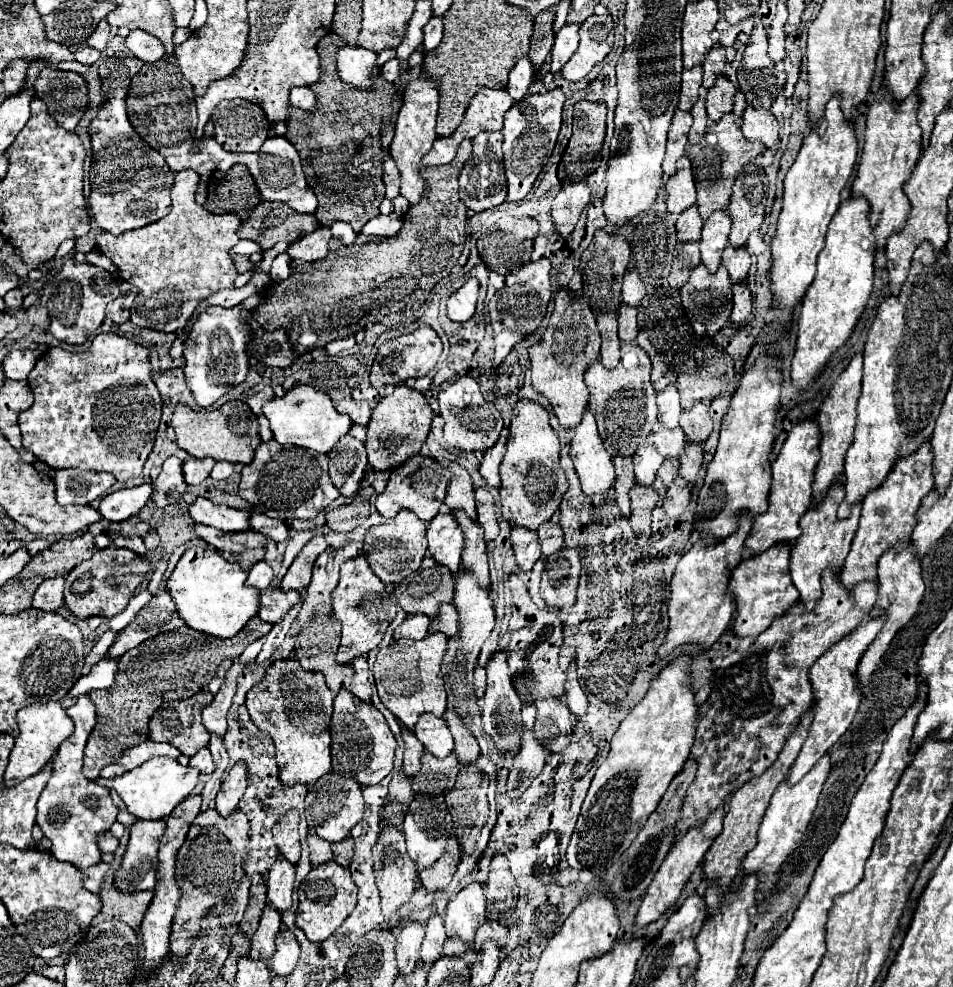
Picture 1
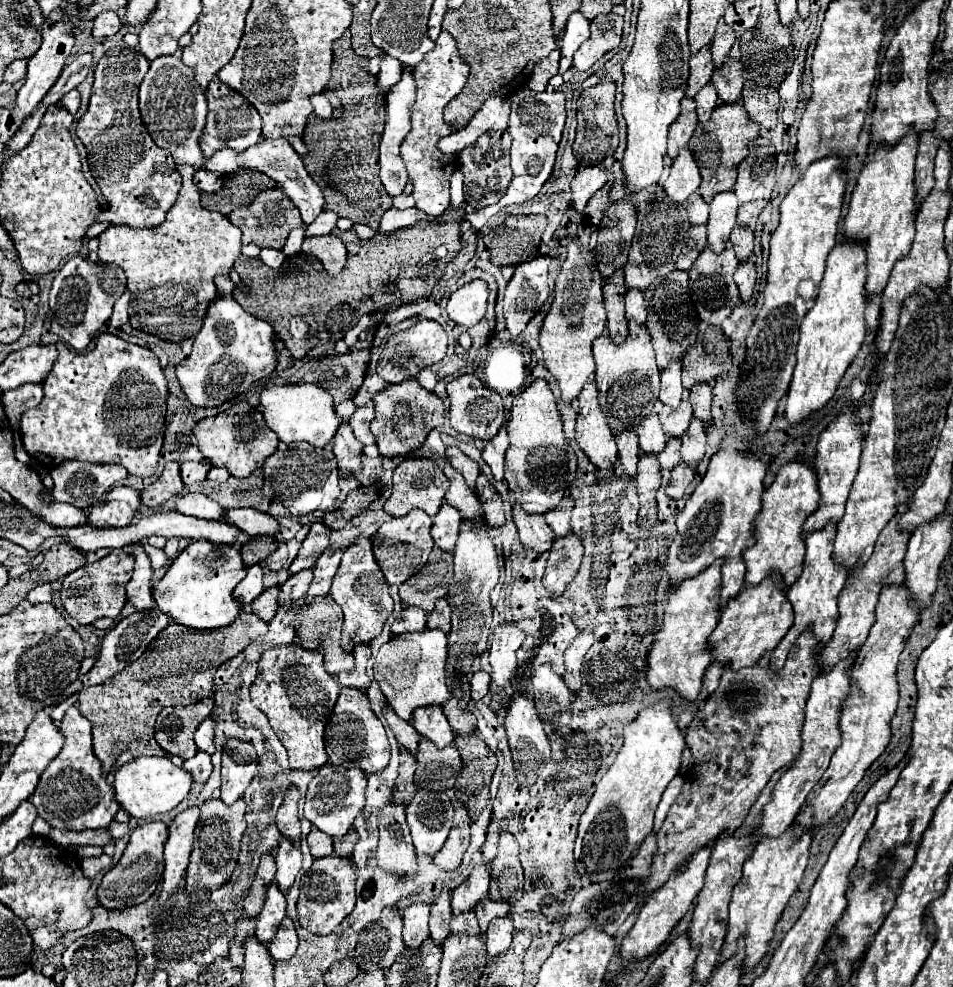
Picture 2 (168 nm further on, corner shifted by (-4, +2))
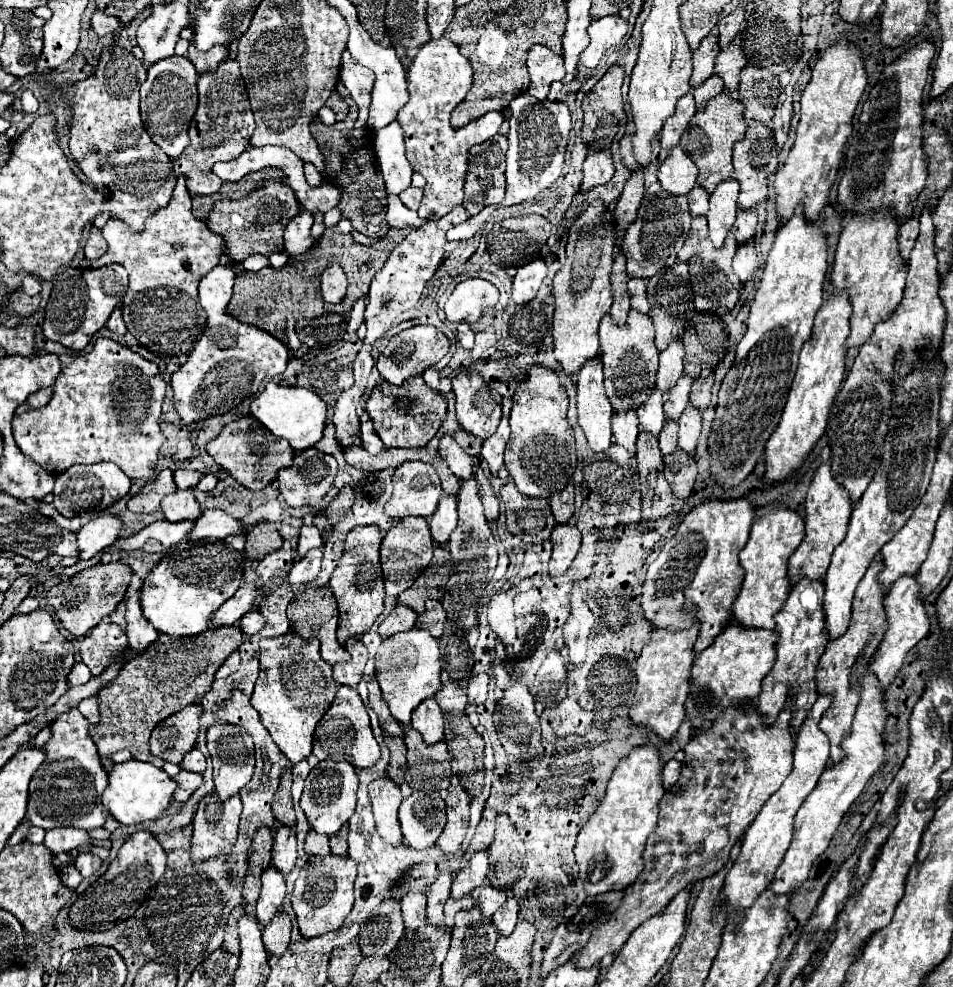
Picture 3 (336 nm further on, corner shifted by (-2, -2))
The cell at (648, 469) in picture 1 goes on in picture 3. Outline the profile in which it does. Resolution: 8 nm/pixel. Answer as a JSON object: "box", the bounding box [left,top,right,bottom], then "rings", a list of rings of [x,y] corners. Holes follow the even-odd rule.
{"box":[635,390,665,436],"rings":[[[655,390],[637,410],[635,410],[637,418],[639,418],[639,426],[643,432],[659,436],[663,422],[665,422],[665,414],[663,414],[663,402],[661,402],[661,394],[659,390]]]}

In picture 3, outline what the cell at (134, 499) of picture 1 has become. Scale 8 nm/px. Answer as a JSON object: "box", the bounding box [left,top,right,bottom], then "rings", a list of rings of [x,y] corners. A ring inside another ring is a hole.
{"box":[77,512,123,560],"rings":[[[103,512],[101,516],[89,520],[79,532],[77,532],[77,548],[79,548],[79,558],[89,560],[103,548],[109,548],[117,538],[123,528],[123,520],[117,514]]]}

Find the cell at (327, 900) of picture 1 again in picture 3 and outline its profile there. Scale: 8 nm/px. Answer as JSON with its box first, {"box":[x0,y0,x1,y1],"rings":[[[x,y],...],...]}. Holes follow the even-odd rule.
{"box":[291,856,355,938],"rings":[[[311,856],[307,866],[301,870],[295,890],[291,896],[291,904],[297,916],[297,924],[303,938],[321,936],[327,932],[335,932],[341,928],[345,916],[353,908],[353,882],[355,882],[355,862],[343,856]]]}

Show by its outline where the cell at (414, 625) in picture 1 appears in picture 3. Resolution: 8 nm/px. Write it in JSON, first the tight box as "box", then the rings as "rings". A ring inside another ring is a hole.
{"box":[379,606,417,638],"rings":[[[397,606],[391,616],[387,616],[381,624],[379,624],[379,634],[381,638],[389,638],[397,632],[409,632],[413,626],[415,626],[415,620],[417,620],[417,614],[415,610],[407,608],[407,606]]]}

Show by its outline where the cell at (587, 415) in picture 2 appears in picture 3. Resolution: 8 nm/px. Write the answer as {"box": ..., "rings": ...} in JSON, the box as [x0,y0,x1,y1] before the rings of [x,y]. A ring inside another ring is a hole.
{"box":[577,360,613,454],"rings":[[[599,360],[587,362],[587,366],[583,366],[583,370],[579,372],[579,378],[577,378],[577,414],[579,414],[577,424],[585,432],[585,438],[591,446],[591,450],[597,454],[601,454],[601,452],[605,454],[611,446],[611,414],[613,414],[613,408],[611,408],[611,404],[605,396],[605,390],[603,390],[603,366]]]}

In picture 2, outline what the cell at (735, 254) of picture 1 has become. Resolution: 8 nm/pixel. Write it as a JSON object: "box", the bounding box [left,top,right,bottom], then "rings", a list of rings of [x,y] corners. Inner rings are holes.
{"box":[729,224,753,262],"rings":[[[737,224],[737,226],[731,230],[729,242],[731,242],[731,248],[735,250],[739,262],[747,260],[747,258],[751,256],[751,252],[753,252],[753,230],[751,230],[751,226],[741,226],[741,224]]]}

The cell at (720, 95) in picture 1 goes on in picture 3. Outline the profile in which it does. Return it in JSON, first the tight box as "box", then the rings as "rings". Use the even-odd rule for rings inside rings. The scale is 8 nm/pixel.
{"box":[715,46,747,94],"rings":[[[729,46],[727,50],[719,52],[719,56],[715,60],[715,74],[719,78],[723,78],[725,90],[729,94],[733,94],[737,90],[739,72],[745,68],[745,64],[747,64],[747,56],[743,54],[743,50],[739,46]]]}

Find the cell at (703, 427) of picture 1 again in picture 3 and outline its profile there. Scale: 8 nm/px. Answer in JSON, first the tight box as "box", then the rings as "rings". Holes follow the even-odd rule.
{"box":[689,368,714,410],"rings":[[[703,368],[701,378],[697,378],[692,385],[689,402],[699,410],[705,410],[711,401],[711,388],[714,375],[710,368]]]}

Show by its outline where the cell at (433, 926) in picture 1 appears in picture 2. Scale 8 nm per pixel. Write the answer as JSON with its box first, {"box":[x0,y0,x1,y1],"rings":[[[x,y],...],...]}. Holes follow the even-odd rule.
{"box":[429,888,451,944],"rings":[[[445,888],[431,906],[429,932],[433,942],[443,944],[443,940],[449,936],[449,918],[451,918],[451,892]]]}

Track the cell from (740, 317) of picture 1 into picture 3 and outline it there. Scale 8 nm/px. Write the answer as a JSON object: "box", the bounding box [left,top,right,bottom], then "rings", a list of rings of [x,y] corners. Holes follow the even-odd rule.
{"box":[733,244,757,284],"rings":[[[751,244],[747,246],[741,246],[733,258],[733,272],[739,276],[739,280],[745,284],[751,274],[755,272],[757,268],[757,254],[755,254],[755,248]]]}

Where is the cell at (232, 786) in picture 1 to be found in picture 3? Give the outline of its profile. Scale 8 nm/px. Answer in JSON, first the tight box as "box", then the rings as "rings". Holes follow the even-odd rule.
{"box":[207,722,255,800],"rings":[[[217,722],[217,724],[209,726],[209,730],[207,730],[207,748],[211,752],[211,762],[213,762],[215,792],[221,800],[229,800],[231,794],[237,794],[253,776],[255,752],[253,752],[251,736],[245,730],[239,730],[237,726]]]}

